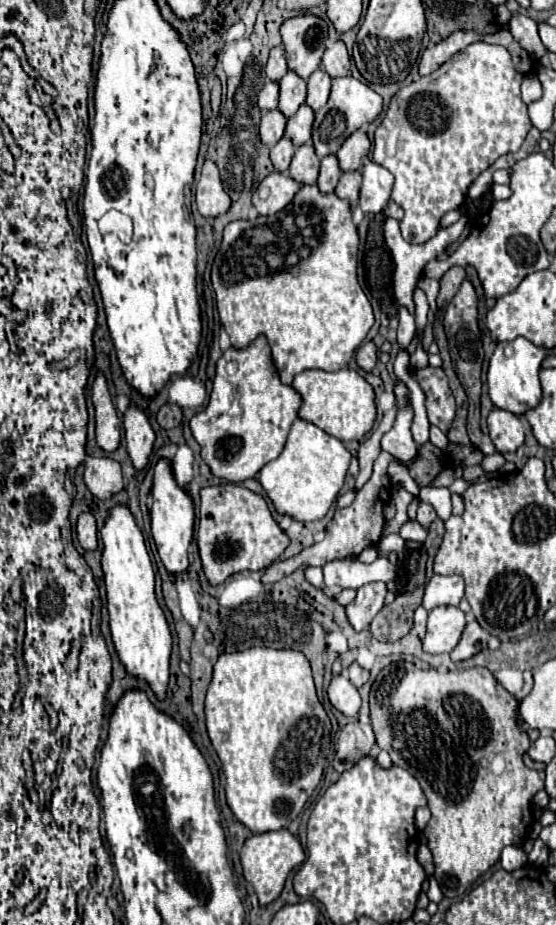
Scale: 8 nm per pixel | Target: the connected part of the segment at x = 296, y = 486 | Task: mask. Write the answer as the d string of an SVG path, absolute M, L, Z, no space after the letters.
M298 417L290 429L284 451L260 469L258 481L266 489L278 513L290 515L298 521L316 521L322 519L336 501L344 485L348 465L350 451L342 445L340 439Z

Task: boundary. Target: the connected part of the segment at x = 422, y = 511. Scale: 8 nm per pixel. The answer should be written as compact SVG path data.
M420 503L418 505L418 517L416 517L416 521L428 531L428 527L436 521L436 513L434 513L434 507L432 505L428 505L428 503Z

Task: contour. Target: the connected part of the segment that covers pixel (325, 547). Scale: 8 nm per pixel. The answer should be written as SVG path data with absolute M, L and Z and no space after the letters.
M382 451L378 455L378 459L374 461L374 473L372 477L366 481L366 485L358 491L354 503L350 507L344 507L344 509L336 509L334 513L334 519L332 523L328 525L326 529L326 537L306 549L302 549L302 553L294 555L294 557L288 557L284 561L274 561L272 565L268 565L264 571L262 571L262 583L276 583L280 581L282 577L294 573L300 565L326 565L330 561L336 561L336 559L346 559L346 557L356 557L360 555L362 549L366 547L372 547L380 541L380 535L382 535L382 529L384 529L384 503L388 501L388 475L386 475L386 469L390 465L390 453Z

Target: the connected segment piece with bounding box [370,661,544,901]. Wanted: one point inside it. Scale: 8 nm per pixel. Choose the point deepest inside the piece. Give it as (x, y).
(444, 728)

